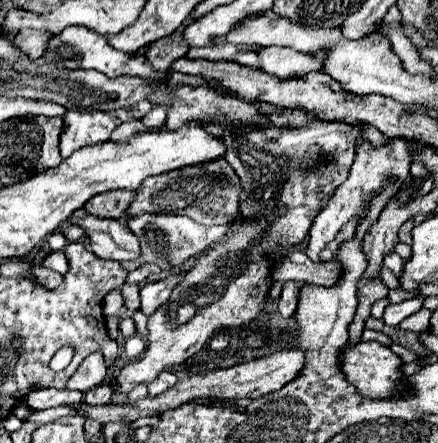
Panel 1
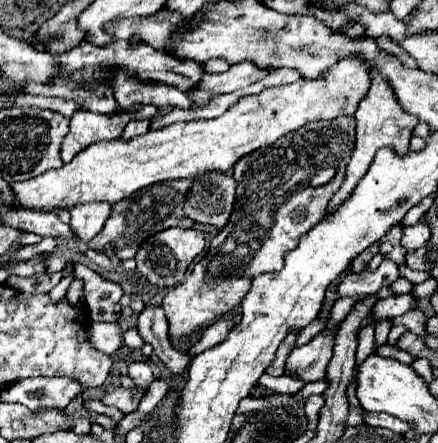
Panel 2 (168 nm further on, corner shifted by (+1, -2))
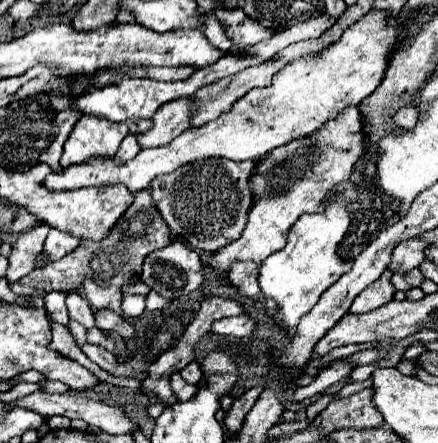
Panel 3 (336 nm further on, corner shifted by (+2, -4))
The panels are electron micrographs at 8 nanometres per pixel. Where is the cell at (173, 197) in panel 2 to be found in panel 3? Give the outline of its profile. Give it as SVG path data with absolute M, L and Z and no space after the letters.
M140 190L140 192L136 192L134 202L128 206L128 212L124 212L124 216L120 216L120 220L116 222L116 228L112 228L112 232L108 232L108 238L100 240L100 244L96 244L92 240L82 240L74 252L70 252L68 256L64 256L58 262L52 262L52 264L46 264L44 268L32 270L18 282L10 284L10 288L14 294L30 294L30 296L42 298L52 290L62 290L62 292L80 290L84 276L92 276L96 280L96 284L100 284L100 286L110 286L110 284L122 286L124 282L140 280L140 270L142 270L144 258L152 250L166 246L168 242L170 242L170 228L168 228L168 224L164 224L164 218L160 216L156 204L152 204L152 192Z

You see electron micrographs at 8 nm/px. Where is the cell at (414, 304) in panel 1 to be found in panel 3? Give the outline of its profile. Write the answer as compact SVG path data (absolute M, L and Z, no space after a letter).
M348 360L332 362L330 366L322 368L322 372L318 374L318 378L312 384L298 388L296 394L294 394L294 400L306 400L306 398L312 398L318 392L324 392L328 386L332 386L332 384L344 380L346 376L350 376L352 370L354 370L354 366Z

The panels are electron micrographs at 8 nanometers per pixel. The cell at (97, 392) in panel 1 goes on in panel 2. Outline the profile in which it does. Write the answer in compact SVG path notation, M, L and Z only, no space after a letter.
M117 388L113 390L111 394L107 394L103 398L103 404L109 404L109 406L117 406L123 414L131 414L137 410L139 406L139 398L145 394L143 388L137 388L131 392L131 390L125 390L125 388Z

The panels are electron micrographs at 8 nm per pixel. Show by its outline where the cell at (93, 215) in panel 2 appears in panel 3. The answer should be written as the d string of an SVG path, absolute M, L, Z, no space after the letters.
M50 230L48 238L46 238L46 244L44 244L44 252L46 252L48 260L60 260L62 256L76 250L76 246L80 242L82 240L76 240L76 236L68 236L68 232Z

